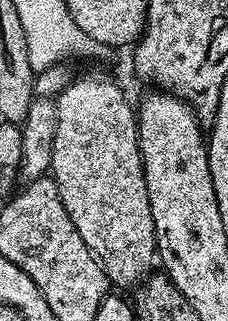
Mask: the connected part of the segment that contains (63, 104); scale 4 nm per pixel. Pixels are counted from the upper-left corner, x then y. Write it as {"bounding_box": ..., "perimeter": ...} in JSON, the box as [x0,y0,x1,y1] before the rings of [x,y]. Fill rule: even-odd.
{"bounding_box":[51,74,157,288],"perimeter":[[[101,74],[74,77],[56,95],[57,127],[55,152],[51,152],[51,177],[59,188],[59,200],[71,216],[71,224],[83,236],[83,244],[97,257],[114,287],[136,288],[149,277],[157,258],[157,237],[151,216],[151,200],[147,196],[145,169],[137,139],[137,119],[134,107],[129,107],[125,94],[109,78]]]}

